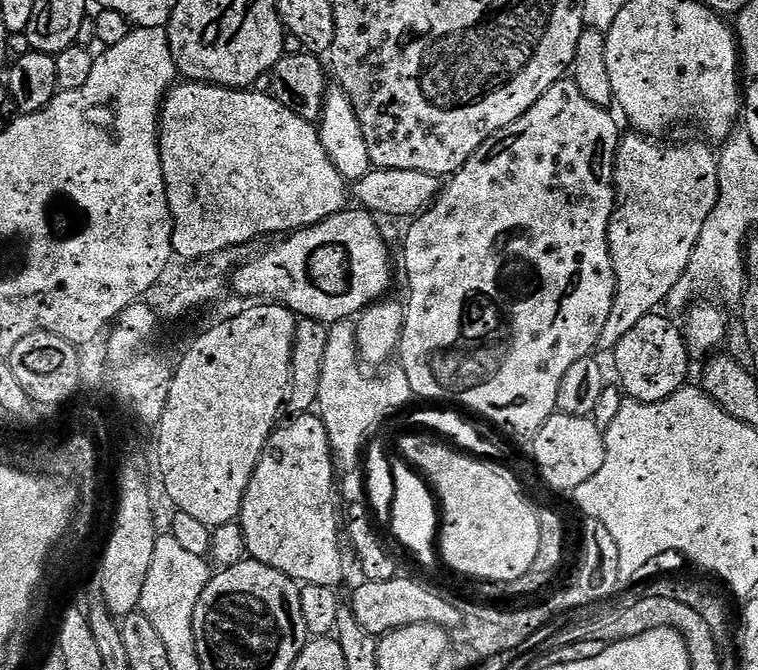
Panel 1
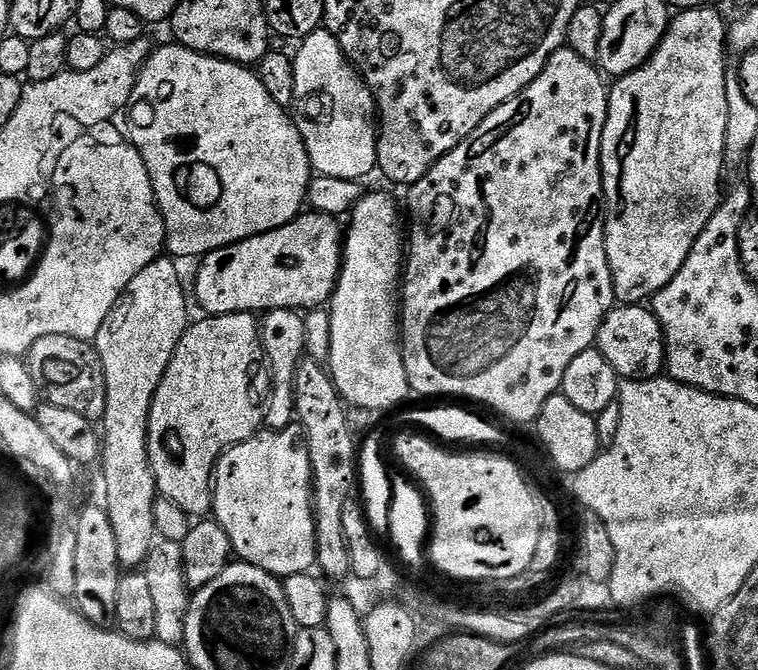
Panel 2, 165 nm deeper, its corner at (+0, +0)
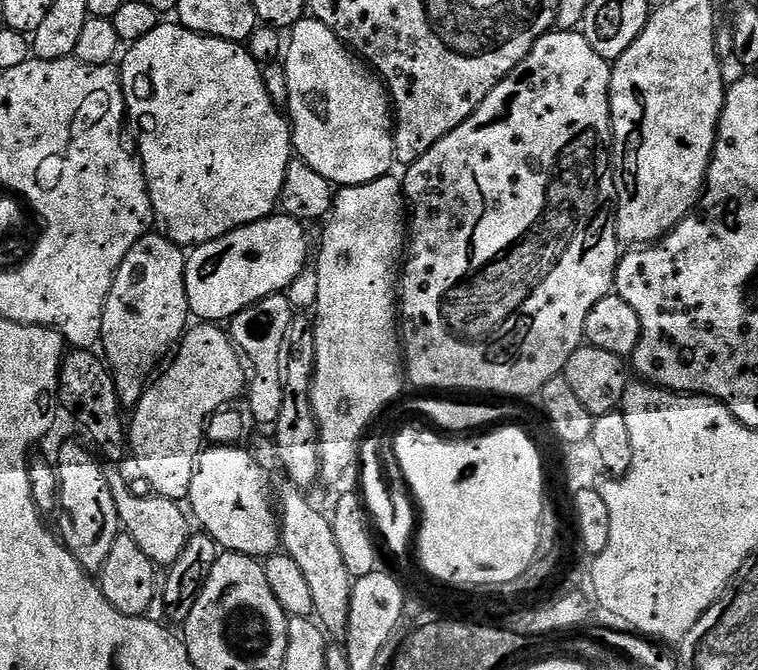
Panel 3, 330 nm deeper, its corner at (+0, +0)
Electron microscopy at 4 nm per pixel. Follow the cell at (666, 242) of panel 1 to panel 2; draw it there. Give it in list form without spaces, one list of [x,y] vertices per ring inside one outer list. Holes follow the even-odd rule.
[[[698,7],[688,8],[679,11],[670,21],[667,31],[664,32],[660,44],[656,47],[652,55],[649,56],[647,61],[643,63],[634,71],[628,72],[626,75],[619,77],[615,83],[611,85],[608,93],[608,117],[606,118],[606,126],[602,130],[602,146],[600,147],[600,169],[604,175],[604,199],[606,201],[606,215],[604,216],[604,245],[606,246],[606,258],[610,266],[610,274],[612,275],[612,285],[616,291],[616,300],[621,305],[625,304],[639,304],[643,305],[645,302],[651,301],[656,293],[661,292],[663,288],[670,283],[674,278],[674,274],[678,274],[678,270],[682,270],[682,266],[686,262],[686,258],[690,254],[690,250],[694,246],[694,242],[698,238],[698,234],[702,234],[702,230],[706,230],[706,222],[710,222],[710,218],[718,210],[720,201],[722,199],[722,188],[720,192],[720,179],[724,176],[724,164],[726,165],[726,157],[724,155],[724,147],[726,146],[726,79],[728,71],[726,71],[726,52],[728,53],[727,21],[723,20],[721,14],[717,11],[717,7]]]

